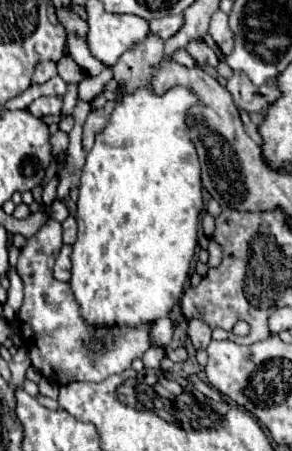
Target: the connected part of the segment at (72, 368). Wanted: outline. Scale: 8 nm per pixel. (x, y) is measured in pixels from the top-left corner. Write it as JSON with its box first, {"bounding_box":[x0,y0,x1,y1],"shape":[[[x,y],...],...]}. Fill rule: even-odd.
{"bounding_box":[18,219,150,385],"shape":[[[48,219],[42,229],[32,235],[20,249],[18,275],[24,281],[24,303],[18,313],[20,333],[26,341],[32,365],[58,385],[70,381],[104,381],[114,373],[130,369],[132,359],[142,357],[150,349],[148,331],[150,327],[140,327],[138,331],[122,331],[120,327],[86,327],[78,311],[78,303],[70,295],[70,285],[60,283],[52,277],[54,259],[62,247],[62,225]]]}

